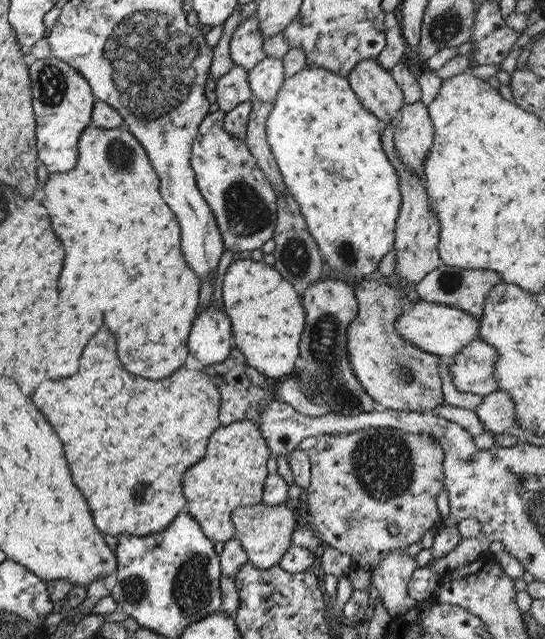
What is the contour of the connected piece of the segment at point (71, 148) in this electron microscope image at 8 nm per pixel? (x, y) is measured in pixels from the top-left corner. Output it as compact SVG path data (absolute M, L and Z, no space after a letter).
M52 55L36 59L28 69L28 77L32 111L36 121L34 135L37 161L46 167L49 174L70 171L78 159L78 136L91 122L91 109L96 99L86 79L70 65Z

